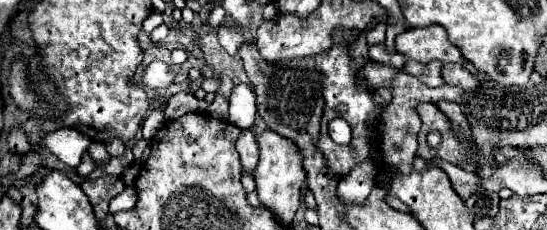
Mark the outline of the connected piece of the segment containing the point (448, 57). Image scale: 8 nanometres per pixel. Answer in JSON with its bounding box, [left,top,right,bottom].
[395,24,463,64]

